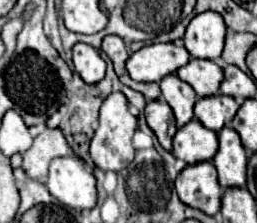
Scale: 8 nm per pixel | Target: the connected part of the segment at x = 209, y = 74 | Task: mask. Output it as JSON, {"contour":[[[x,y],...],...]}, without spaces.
{"contour":[[[191,60],[187,66],[177,70],[177,76],[187,82],[199,98],[219,94],[219,84],[223,82],[223,70],[207,60]]]}

